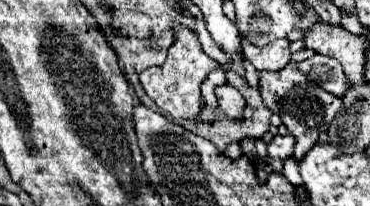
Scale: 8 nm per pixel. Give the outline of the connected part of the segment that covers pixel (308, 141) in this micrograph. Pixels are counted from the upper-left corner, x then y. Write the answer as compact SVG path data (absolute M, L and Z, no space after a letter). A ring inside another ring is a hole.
M290 61L282 71L258 71L258 89L260 89L264 105L272 113L280 115L282 123L296 137L296 147L294 147L296 161L300 161L312 149L320 133L328 131L334 115L342 107L340 97L334 97L322 87L314 87L314 83L310 83L310 79L306 79L306 75L298 71L294 61Z

